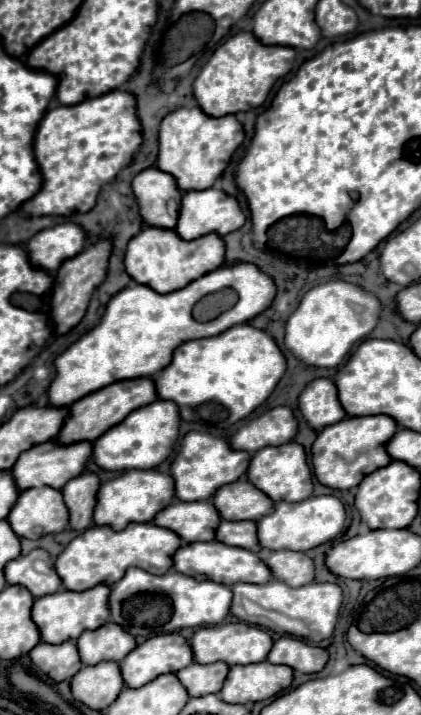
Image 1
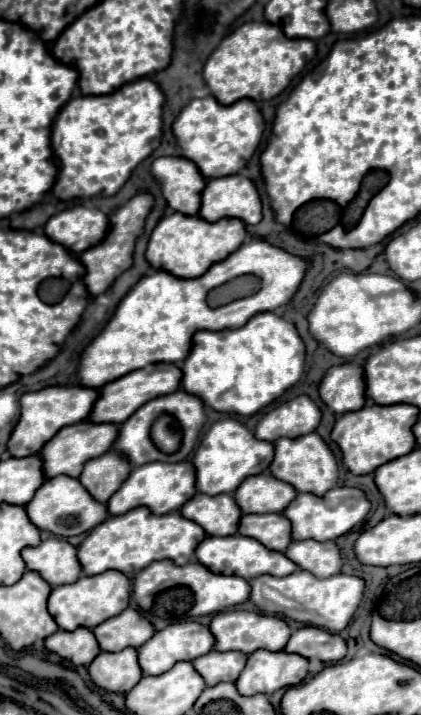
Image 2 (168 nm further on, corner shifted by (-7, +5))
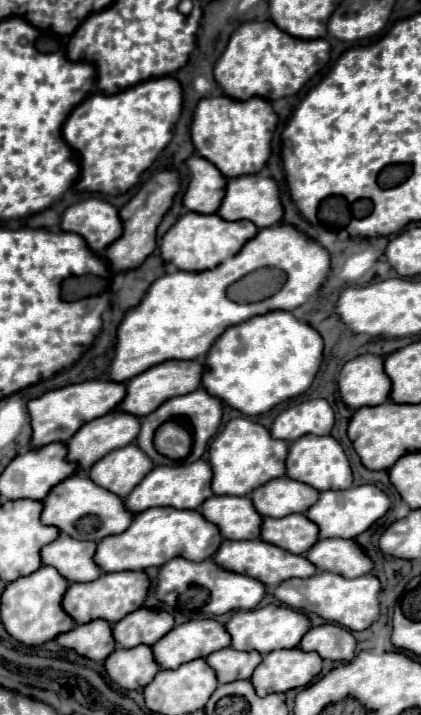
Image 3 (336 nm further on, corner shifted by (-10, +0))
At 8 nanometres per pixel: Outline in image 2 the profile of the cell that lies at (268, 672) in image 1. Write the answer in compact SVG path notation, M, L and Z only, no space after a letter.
M256 650L248 656L246 668L236 680L242 696L272 694L280 688L300 684L308 674L308 660L298 654Z

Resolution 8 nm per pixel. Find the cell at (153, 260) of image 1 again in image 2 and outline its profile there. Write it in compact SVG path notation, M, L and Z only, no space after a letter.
M178 212L164 216L150 234L146 260L152 268L170 272L176 278L200 278L212 264L222 262L236 252L246 238L244 222L238 218L222 218L220 222L204 222L200 216L180 216Z

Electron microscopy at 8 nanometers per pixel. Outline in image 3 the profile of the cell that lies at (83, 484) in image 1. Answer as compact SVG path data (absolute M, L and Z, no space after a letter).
M129 443L127 447L111 451L109 457L105 455L97 463L93 463L89 469L89 477L97 485L125 499L153 467L155 463L139 449L139 445Z

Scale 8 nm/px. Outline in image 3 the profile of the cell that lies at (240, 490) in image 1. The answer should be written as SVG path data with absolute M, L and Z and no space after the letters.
M289 477L271 479L269 483L257 487L251 493L253 505L263 517L285 517L291 513L305 513L307 507L317 501L317 497L317 489Z

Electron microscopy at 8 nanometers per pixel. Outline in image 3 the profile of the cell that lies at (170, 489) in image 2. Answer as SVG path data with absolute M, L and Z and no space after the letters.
M199 459L199 461L189 463L189 465L159 465L159 467L155 467L131 491L131 495L125 499L125 505L133 513L145 511L147 507L197 509L209 497L213 497L213 491L211 491L211 465L205 459Z

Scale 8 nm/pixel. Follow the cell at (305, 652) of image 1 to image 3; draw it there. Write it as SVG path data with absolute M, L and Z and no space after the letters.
M325 623L319 627L311 627L299 643L301 651L315 651L323 659L331 661L351 661L355 655L355 637L349 629Z

